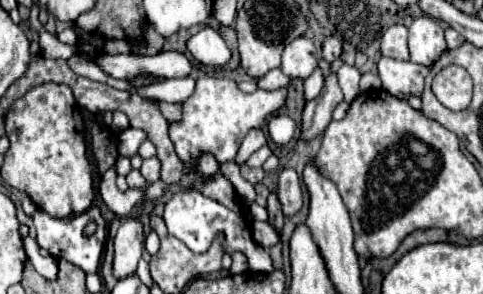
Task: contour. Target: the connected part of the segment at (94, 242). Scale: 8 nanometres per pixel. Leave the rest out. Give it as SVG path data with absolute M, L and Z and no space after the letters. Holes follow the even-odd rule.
M90 207L82 215L74 215L70 219L56 219L56 217L50 217L48 213L44 213L42 209L36 209L32 219L34 219L34 227L36 227L38 245L42 249L46 249L52 257L66 259L66 261L74 263L76 267L80 267L84 273L96 273L98 271L98 265L102 259L102 251L100 251L100 209L98 207ZM90 219L94 219L98 223L98 229L92 237L84 237L82 231Z

